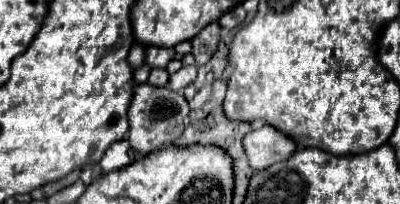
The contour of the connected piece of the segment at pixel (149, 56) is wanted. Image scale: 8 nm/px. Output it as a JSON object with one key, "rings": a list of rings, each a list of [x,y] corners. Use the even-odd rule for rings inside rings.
{"rings":[[[150,45],[150,47],[146,49],[146,63],[148,63],[150,67],[166,67],[166,65],[174,59],[174,55],[176,55],[174,49]]]}

